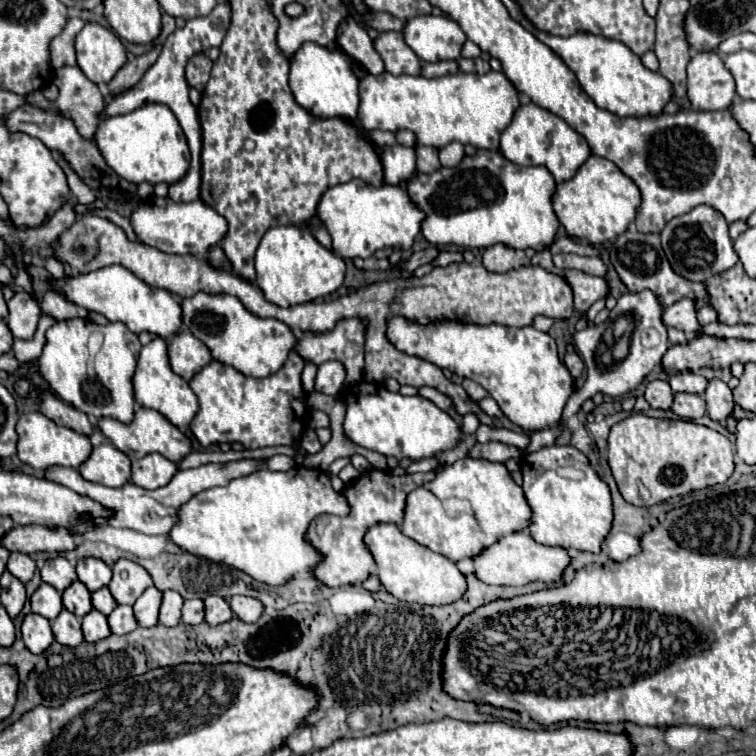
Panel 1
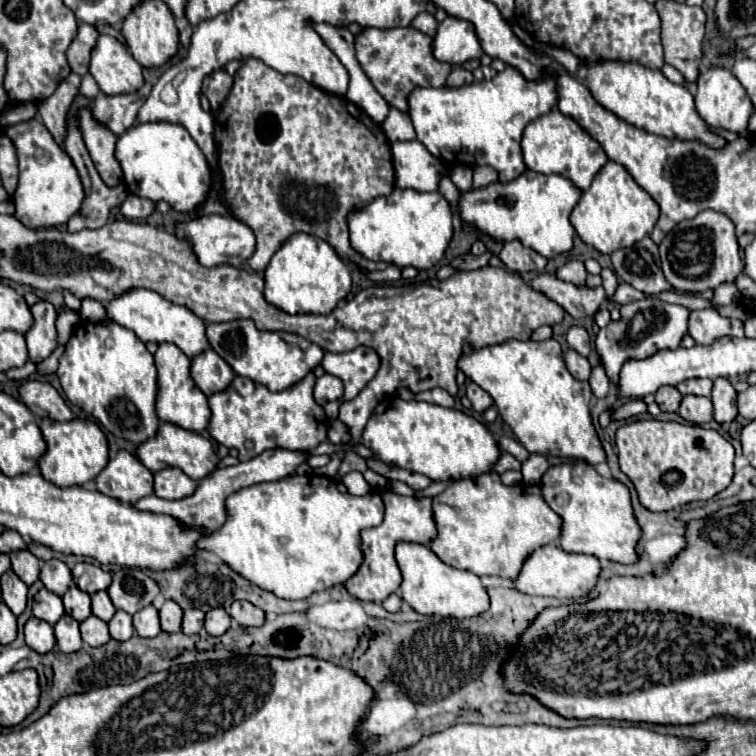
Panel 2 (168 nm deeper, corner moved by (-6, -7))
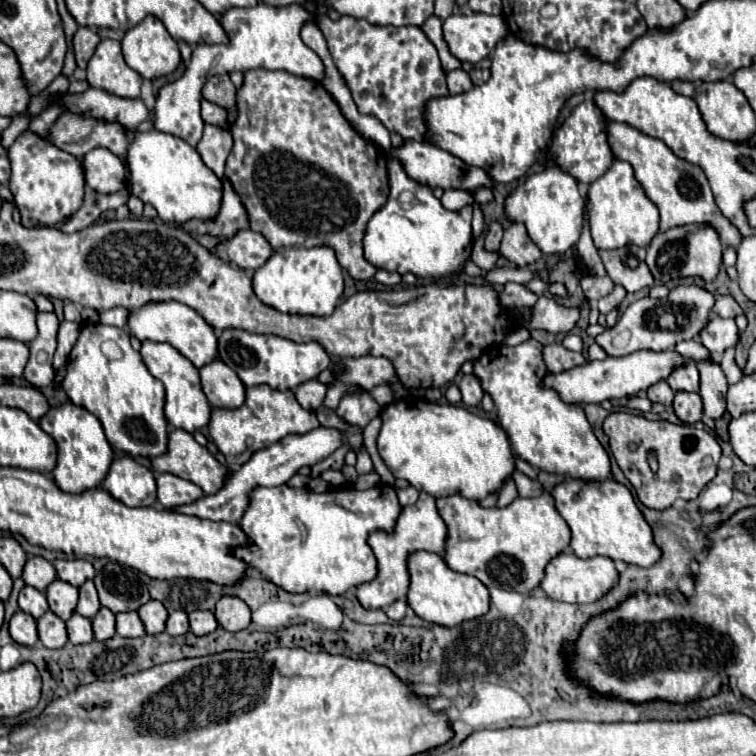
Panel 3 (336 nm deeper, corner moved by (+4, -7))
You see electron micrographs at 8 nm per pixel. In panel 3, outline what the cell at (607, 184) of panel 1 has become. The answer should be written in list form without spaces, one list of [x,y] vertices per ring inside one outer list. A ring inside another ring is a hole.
[[[616,159],[608,173],[590,183],[588,187],[588,213],[592,239],[598,249],[618,249],[624,245],[648,247],[652,237],[658,233],[658,207],[646,197],[642,185],[634,177],[630,163]]]

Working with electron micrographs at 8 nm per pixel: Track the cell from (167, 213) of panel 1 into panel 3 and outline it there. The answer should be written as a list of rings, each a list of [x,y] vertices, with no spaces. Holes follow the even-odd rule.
[[[250,229],[238,231],[234,237],[226,239],[226,243],[222,243],[218,249],[226,255],[230,263],[236,263],[240,269],[258,269],[274,253],[268,239]]]

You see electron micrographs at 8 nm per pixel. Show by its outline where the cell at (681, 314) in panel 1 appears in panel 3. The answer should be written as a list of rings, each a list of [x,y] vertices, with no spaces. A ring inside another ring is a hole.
[[[718,315],[710,317],[708,327],[700,333],[700,341],[714,357],[720,357],[728,347],[736,347],[740,343],[740,329],[734,319],[722,319]]]

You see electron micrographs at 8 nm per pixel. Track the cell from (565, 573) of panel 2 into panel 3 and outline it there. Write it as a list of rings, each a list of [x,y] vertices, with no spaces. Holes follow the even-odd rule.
[[[570,549],[562,551],[552,563],[546,567],[544,583],[540,585],[552,599],[564,601],[564,603],[594,603],[602,599],[616,583],[618,583],[618,569],[610,557],[592,557],[592,559],[580,559]]]

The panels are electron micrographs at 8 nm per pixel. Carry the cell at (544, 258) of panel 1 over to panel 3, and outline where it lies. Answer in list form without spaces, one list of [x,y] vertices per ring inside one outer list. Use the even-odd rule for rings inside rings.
[[[506,283],[504,291],[500,293],[500,305],[504,309],[512,309],[512,307],[532,307],[536,303],[538,295],[534,295],[532,291],[524,289],[518,283]]]

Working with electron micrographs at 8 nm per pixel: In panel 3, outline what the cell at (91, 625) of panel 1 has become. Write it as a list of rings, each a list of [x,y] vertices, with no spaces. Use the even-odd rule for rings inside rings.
[[[72,613],[72,617],[66,621],[66,629],[68,629],[68,639],[70,639],[70,643],[74,643],[74,645],[90,643],[90,641],[94,639],[90,619],[82,617],[80,613]]]

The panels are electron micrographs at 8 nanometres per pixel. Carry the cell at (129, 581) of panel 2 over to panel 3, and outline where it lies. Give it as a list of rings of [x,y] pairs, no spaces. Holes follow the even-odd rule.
[[[108,561],[104,569],[94,575],[94,585],[98,589],[100,603],[112,613],[136,611],[150,601],[144,575],[114,561]]]

